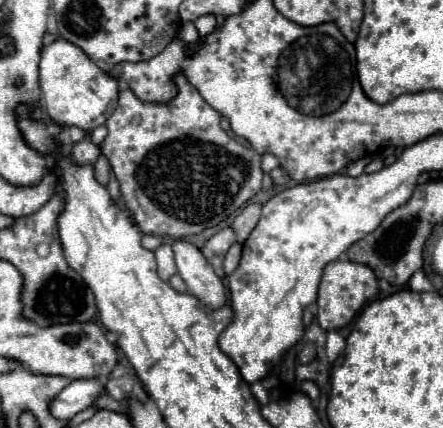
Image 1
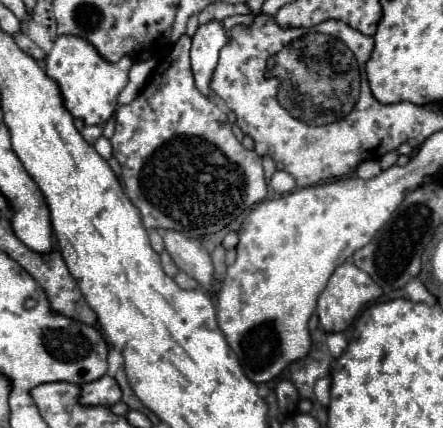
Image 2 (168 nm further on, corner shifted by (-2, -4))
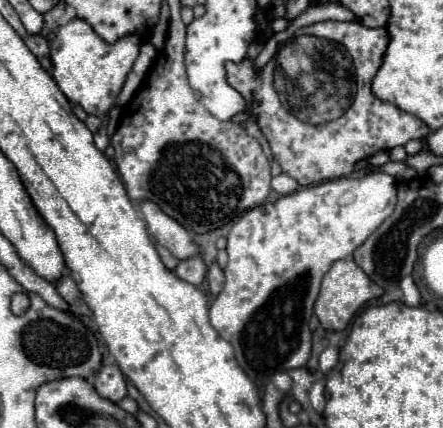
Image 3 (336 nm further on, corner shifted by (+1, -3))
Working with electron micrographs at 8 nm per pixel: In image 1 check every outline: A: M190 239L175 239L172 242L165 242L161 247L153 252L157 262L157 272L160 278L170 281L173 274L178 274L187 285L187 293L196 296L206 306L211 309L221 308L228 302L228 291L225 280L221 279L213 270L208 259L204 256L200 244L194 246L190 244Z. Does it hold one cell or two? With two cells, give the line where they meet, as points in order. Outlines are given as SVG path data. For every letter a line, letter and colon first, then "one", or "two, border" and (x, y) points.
A: two, border (170, 242), (173, 257), (177, 272)

